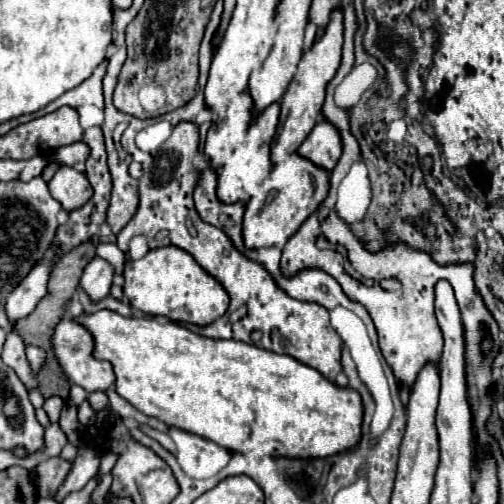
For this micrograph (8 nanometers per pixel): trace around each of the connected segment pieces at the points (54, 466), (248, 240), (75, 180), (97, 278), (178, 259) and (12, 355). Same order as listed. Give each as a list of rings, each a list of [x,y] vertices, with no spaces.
[[[59,456],[37,464],[37,468],[35,468],[37,494],[41,498],[49,498],[63,484],[63,480],[65,480],[69,470],[71,470],[71,462],[59,458]]]
[[[299,154],[287,156],[285,162],[275,164],[269,178],[263,182],[261,190],[245,204],[243,218],[243,240],[247,248],[269,248],[283,244],[299,230],[299,226],[323,204],[329,192],[329,172],[315,168],[311,160],[303,160]]]
[[[61,166],[55,172],[49,182],[49,192],[67,212],[81,208],[91,200],[91,184],[87,184],[87,178],[71,166]]]
[[[95,256],[83,276],[81,276],[81,288],[87,292],[87,296],[93,302],[103,300],[105,296],[109,296],[109,288],[111,288],[111,280],[113,280],[113,268],[109,262],[101,260],[99,256]]]
[[[155,248],[141,260],[127,260],[123,272],[123,292],[129,304],[147,316],[165,316],[175,322],[191,322],[205,326],[223,316],[229,308],[229,296],[223,286],[195,264],[195,258],[183,248]]]
[[[11,320],[11,330],[7,332],[7,340],[5,340],[1,358],[3,358],[3,362],[5,362],[9,368],[15,370],[15,374],[23,380],[23,384],[25,384],[27,388],[33,388],[33,386],[35,386],[35,376],[31,374],[29,362],[27,362],[27,358],[25,358],[23,338],[19,336],[19,332],[15,332],[15,320]]]

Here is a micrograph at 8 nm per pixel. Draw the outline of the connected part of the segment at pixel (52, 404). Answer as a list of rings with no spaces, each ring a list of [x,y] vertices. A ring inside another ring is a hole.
[[[51,396],[51,398],[47,398],[45,400],[45,404],[43,404],[43,410],[47,412],[47,416],[49,416],[49,420],[51,422],[57,422],[59,420],[59,412],[61,412],[61,408],[63,408],[63,400],[59,400],[59,396]]]

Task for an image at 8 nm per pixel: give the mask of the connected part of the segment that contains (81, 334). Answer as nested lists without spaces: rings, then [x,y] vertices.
[[[63,318],[55,328],[53,348],[59,358],[59,364],[65,370],[67,380],[79,384],[85,392],[107,390],[115,382],[115,372],[111,368],[111,364],[107,364],[105,360],[95,360],[95,356],[91,356],[91,348],[95,348],[95,340],[91,340],[91,332],[87,332],[87,328],[83,328],[83,324],[75,324],[75,320],[71,320],[71,318]]]

